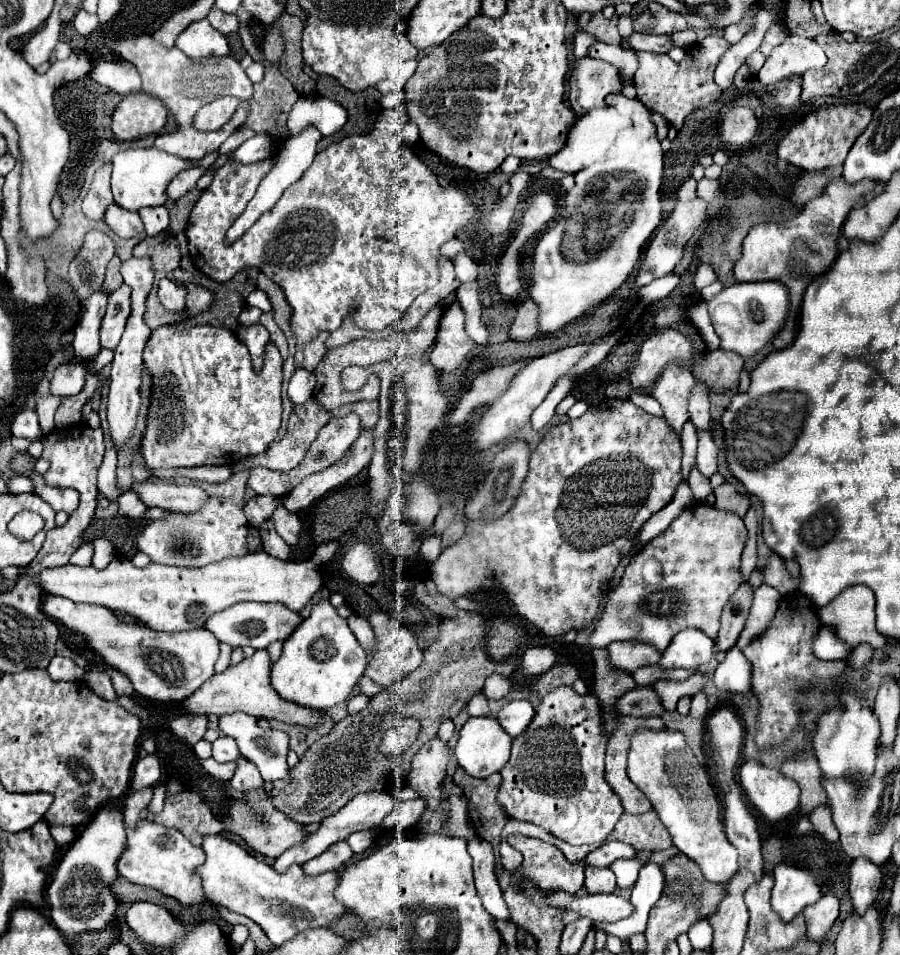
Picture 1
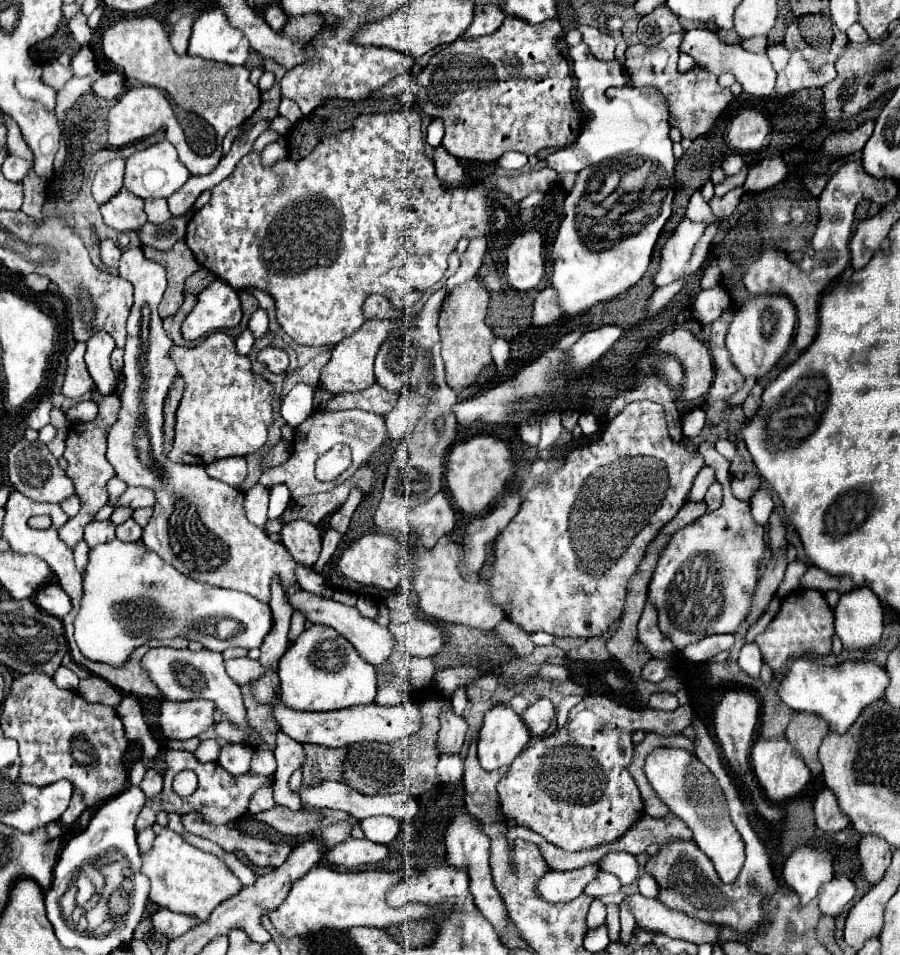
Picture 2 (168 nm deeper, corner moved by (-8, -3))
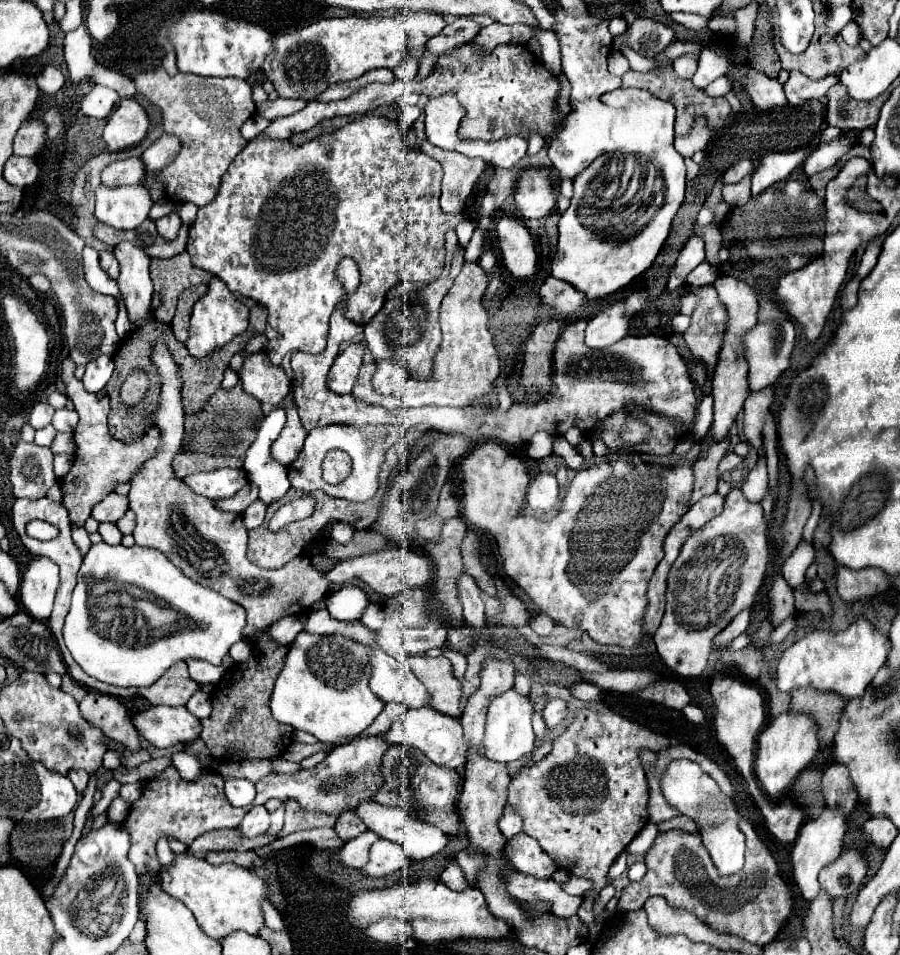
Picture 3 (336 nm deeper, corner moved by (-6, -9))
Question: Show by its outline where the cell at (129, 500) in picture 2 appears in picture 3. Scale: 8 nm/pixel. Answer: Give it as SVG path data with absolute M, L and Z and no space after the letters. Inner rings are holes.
M111 493L97 507L93 507L91 517L95 517L99 523L103 523L103 521L119 521L127 511L129 511L127 497Z

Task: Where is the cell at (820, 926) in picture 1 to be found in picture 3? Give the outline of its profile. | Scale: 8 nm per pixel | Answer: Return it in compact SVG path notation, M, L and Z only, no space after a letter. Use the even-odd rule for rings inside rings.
M849 849L849 851L843 851L839 859L833 861L833 865L827 865L819 873L819 883L821 883L821 889L831 899L849 897L859 889L865 873L867 873L865 859L857 851Z

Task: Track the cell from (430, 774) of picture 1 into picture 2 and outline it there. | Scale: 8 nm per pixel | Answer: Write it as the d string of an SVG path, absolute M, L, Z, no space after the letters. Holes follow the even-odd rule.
M445 699L445 705L439 713L439 753L459 753L467 733L467 721L453 713L451 703Z

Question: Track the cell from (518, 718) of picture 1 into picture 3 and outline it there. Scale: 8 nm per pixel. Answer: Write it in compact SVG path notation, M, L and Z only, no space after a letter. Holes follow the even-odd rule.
M551 699L543 709L543 721L549 729L557 727L565 719L565 715L567 715L567 705L561 699Z

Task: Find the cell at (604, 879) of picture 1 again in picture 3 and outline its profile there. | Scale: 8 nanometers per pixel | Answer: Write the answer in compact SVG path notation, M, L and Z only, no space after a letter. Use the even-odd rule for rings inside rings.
M571 875L567 883L563 883L563 889L569 893L569 895L577 895L577 897L585 897L587 891L593 889L593 883L585 877L575 877Z

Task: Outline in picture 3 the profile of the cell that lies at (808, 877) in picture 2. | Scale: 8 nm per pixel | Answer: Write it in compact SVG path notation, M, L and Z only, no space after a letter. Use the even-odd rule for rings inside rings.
M823 809L823 813L819 815L819 819L809 821L801 827L799 837L795 841L795 847L791 851L791 865L793 865L793 879L801 891L801 895L811 901L817 897L819 893L819 881L817 875L823 867L827 867L829 863L833 863L839 855L841 855L841 847L843 847L843 837L845 837L847 825L845 825L845 817L843 813L833 813L831 809Z

